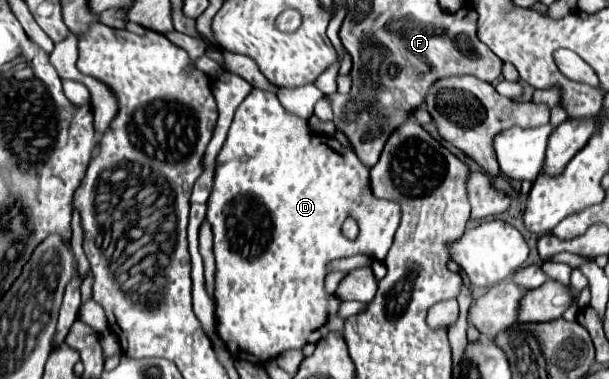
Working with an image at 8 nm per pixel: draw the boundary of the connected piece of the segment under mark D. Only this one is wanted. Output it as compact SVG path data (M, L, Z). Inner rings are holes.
M252 89L246 101L238 107L228 139L216 158L213 188L206 212L206 220L214 231L216 331L222 335L222 341L226 341L234 359L264 363L288 349L316 345L326 335L314 335L314 331L326 327L334 315L336 333L344 337L346 319L338 313L342 299L324 289L328 265L334 259L356 253L366 253L372 259L384 261L400 223L398 205L394 205L394 201L376 199L370 193L370 187L368 191L366 187L368 167L360 163L354 151L334 141L334 137L310 133L308 123L286 113L274 93L270 95L268 91ZM348 215L358 219L356 241L342 235L341 223ZM248 225L252 225L252 235L244 233L244 227Z

